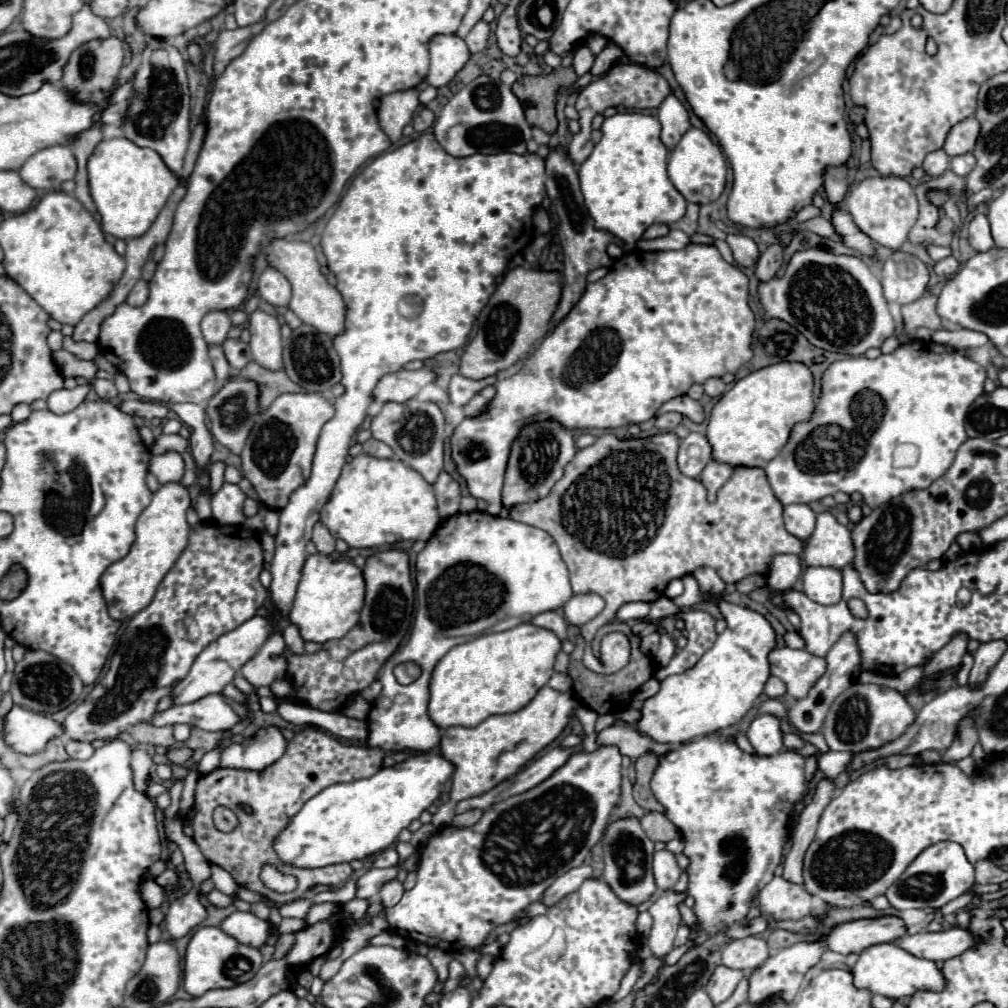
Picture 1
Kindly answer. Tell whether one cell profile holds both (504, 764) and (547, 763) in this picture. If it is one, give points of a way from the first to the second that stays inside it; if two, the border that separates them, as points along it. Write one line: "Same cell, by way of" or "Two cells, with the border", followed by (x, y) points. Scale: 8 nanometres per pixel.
Two cells, with the border (462, 800), (475, 798), (489, 792), (498, 784), (504, 782), (504, 780), (515, 776), (527, 763), (533, 761), (535, 757), (545, 752), (552, 745)

